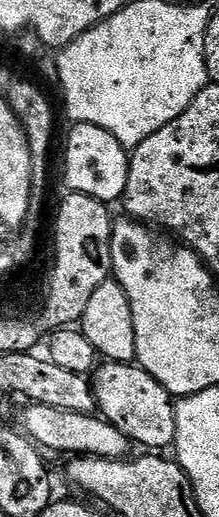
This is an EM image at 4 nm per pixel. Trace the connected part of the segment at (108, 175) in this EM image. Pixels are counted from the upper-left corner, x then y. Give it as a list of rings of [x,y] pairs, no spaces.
[[[72,123],[70,127],[67,149],[63,152],[64,189],[85,194],[108,206],[114,205],[114,200],[115,203],[122,201],[131,165],[128,149],[123,148],[121,142],[109,134],[109,130],[101,130],[101,126]]]

